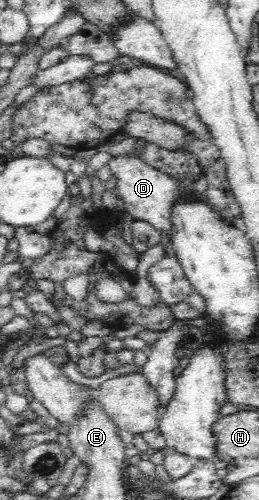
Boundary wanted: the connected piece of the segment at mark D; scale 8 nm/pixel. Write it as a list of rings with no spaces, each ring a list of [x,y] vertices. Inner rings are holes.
[[[112,155],[106,162],[106,168],[110,170],[112,178],[118,182],[116,190],[120,198],[124,200],[126,211],[136,220],[146,221],[152,224],[158,231],[170,234],[172,228],[169,220],[169,208],[177,197],[176,178],[162,172],[152,166],[148,166],[142,159],[134,155]]]

